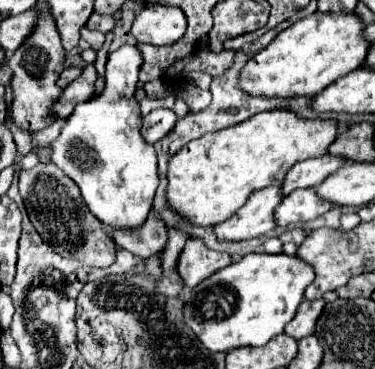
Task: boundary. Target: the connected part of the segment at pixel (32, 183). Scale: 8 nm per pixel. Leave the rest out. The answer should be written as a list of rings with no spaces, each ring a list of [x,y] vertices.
[[[40,163],[20,171],[18,187],[34,229],[58,255],[78,259],[88,267],[110,267],[114,263],[116,243],[112,235],[98,219],[94,219],[94,215],[90,215],[90,211],[86,211],[86,203],[82,203],[82,195],[78,195],[78,185],[74,185],[64,171],[54,167],[54,163]]]

